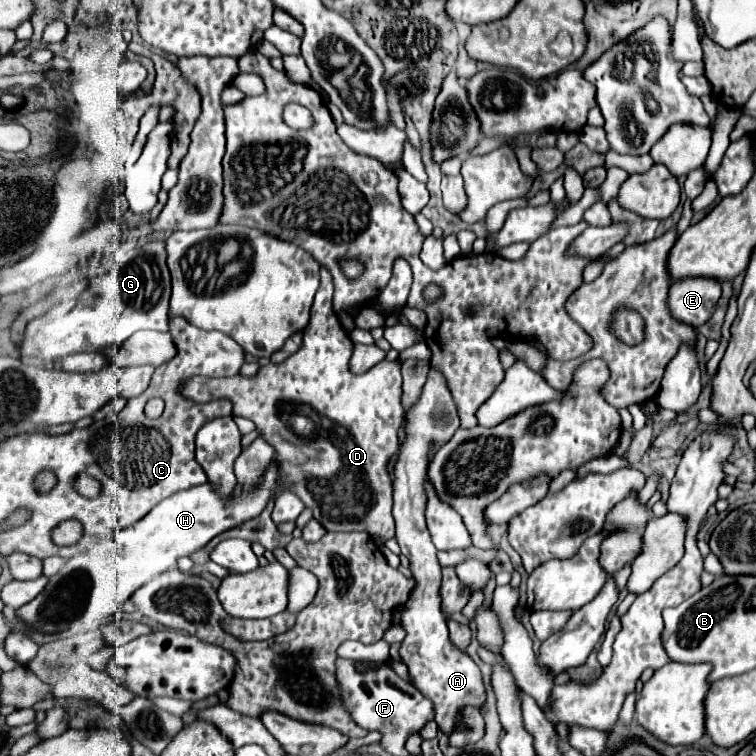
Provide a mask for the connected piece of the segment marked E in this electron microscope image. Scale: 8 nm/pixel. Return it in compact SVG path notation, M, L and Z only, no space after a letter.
M682 279L670 285L668 307L670 315L680 323L690 323L692 327L704 325L720 299L720 283L714 279Z

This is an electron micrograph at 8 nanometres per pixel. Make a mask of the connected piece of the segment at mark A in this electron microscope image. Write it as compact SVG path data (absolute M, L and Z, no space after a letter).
M430 369L428 381L422 389L422 395L418 403L408 413L408 425L406 425L406 441L402 445L398 463L396 463L396 479L394 479L394 521L396 521L396 539L402 549L402 555L410 561L410 573L414 579L414 599L410 603L404 603L402 609L402 627L406 631L404 641L400 643L400 659L408 667L412 685L426 695L434 703L434 719L438 723L438 729L446 735L452 735L462 723L462 707L476 707L482 709L486 703L486 689L482 683L482 673L478 665L472 661L472 657L466 651L460 651L448 637L448 625L446 615L442 615L440 603L438 603L438 587L440 587L440 563L436 557L436 547L430 539L426 521L424 521L424 507L426 507L426 495L422 489L428 461L426 453L430 443L436 443L438 447L446 443L454 431L460 427L460 419L454 407L454 401L448 393L444 377Z

